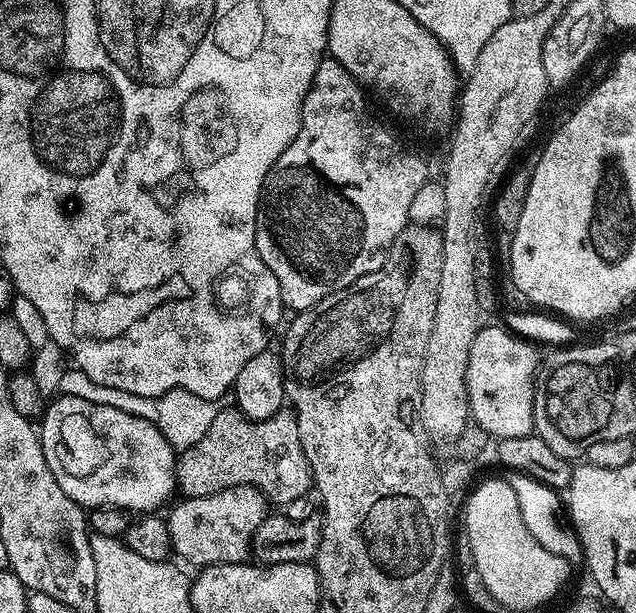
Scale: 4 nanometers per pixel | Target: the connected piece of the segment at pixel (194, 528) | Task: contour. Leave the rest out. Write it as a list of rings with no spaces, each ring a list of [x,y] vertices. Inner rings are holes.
[[[231,486],[215,494],[190,496],[178,499],[178,504],[167,513],[170,546],[189,564],[208,566],[210,564],[244,564],[250,559],[255,530],[265,521],[267,501],[263,493],[251,486]]]

